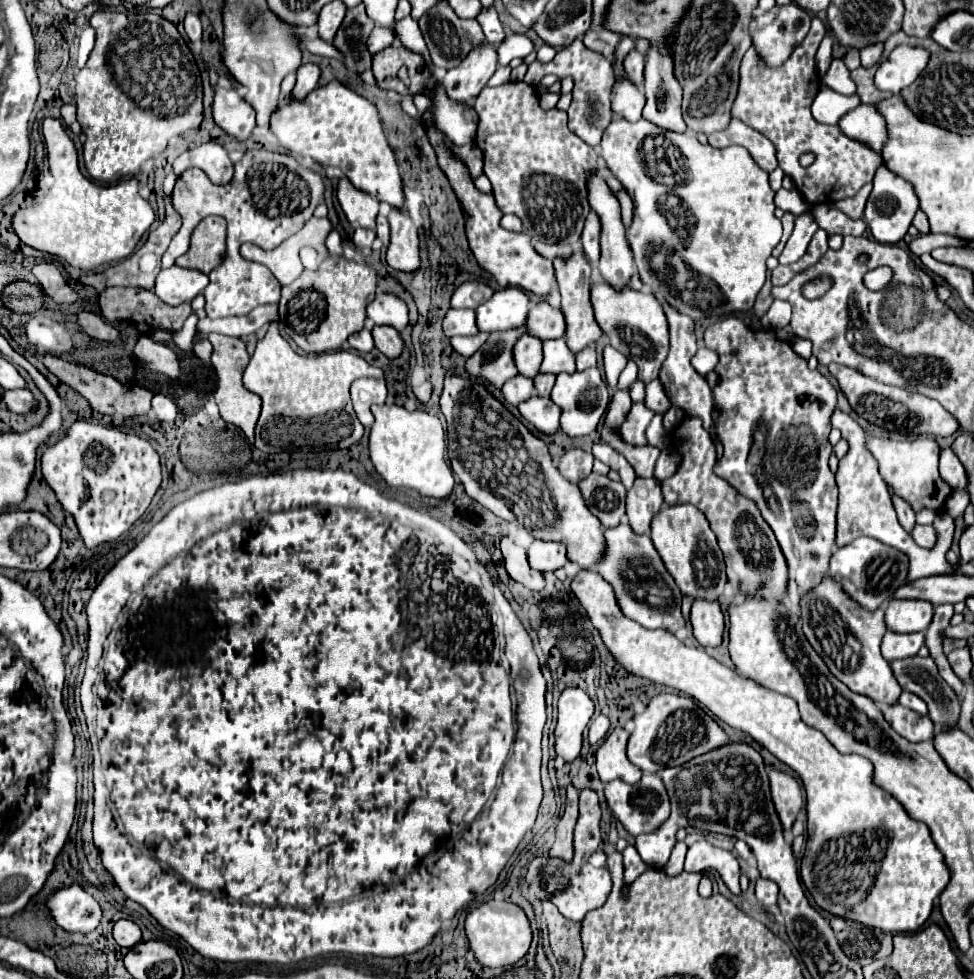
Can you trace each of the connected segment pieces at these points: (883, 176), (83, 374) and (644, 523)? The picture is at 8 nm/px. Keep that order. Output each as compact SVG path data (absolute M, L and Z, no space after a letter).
M885 166L877 168L875 178L873 178L873 190L867 200L865 214L863 214L873 238L879 242L885 242L885 244L897 244L899 240L903 240L917 208L919 208L919 200L913 192L913 186L909 182L905 182L903 178L895 176L893 172L889 172Z
M47 354L43 358L43 364L49 372L53 372L61 382L69 384L73 390L77 390L79 394L83 394L83 398L87 398L89 406L101 414L109 414L109 416L139 416L139 414L145 414L149 408L151 408L151 398L153 394L141 386L129 386L129 384L123 384L119 382L117 378L113 376L105 376L101 372L95 372L91 370L89 366L85 364L75 364L75 362L65 362L57 356L51 356Z
M637 478L633 488L627 492L627 518L633 532L647 534L651 530L651 520L655 512L661 508L663 508L663 496L659 480Z

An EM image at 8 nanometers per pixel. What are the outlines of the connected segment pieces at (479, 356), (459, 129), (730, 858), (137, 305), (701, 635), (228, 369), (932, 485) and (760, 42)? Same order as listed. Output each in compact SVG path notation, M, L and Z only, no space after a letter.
M523 328L517 330L505 330L505 332L493 332L481 350L477 350L471 358L465 362L465 372L471 378L483 378L491 382L495 388L501 388L507 380L517 376L517 368L513 362L513 344L515 340L525 332Z
M437 82L437 92L433 94L417 94L413 102L421 114L433 112L433 120L437 120L437 128L457 146L469 144L475 138L477 114L467 104L457 104L445 96L445 90Z
M699 840L693 846L688 847L684 870L687 872L703 872L707 868L717 870L719 876L723 878L723 882L727 884L727 888L735 896L741 894L737 858L723 848L717 848L717 846L709 844L707 840Z
M105 288L99 294L99 306L107 320L147 322L163 330L177 330L191 316L191 304L169 306L145 288Z
M695 600L691 606L693 636L701 646L721 646L725 632L725 616L719 602Z
M209 334L207 338L213 344L211 364L215 368L217 377L214 398L219 408L219 414L225 422L231 422L231 424L239 426L245 432L245 436L249 440L253 440L255 422L257 422L259 410L261 410L261 398L257 398L253 392L245 390L245 386L241 382L241 374L243 374L245 366L249 364L249 354L245 350L245 344L239 338L231 338L231 336L223 336L223 334Z
M918 435L916 438L897 442L888 437L871 437L867 438L865 446L879 462L879 472L883 480L889 486L893 486L895 494L905 498L913 506L915 512L919 512L921 508L933 508L933 510L943 508L943 502L951 494L951 488L945 482L941 482L939 478L939 470L937 470L939 446L933 438Z
M775 4L769 12L763 12L751 20L749 32L751 32L751 40L753 40L753 46L759 54L759 58L767 66L779 68L791 56L795 46L807 36L809 24L811 24L809 14L803 8L799 8L797 4L783 4L783 6Z

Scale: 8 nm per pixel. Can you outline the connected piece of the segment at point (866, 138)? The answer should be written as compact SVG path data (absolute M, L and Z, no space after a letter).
M859 104L855 110L841 116L837 126L851 140L857 140L867 148L873 148L873 152L881 154L881 148L887 140L887 124L885 118L877 112L877 104Z

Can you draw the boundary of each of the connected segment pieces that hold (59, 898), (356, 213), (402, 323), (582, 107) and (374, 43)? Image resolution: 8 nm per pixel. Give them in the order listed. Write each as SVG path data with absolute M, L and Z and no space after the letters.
M79 884L57 890L49 898L49 908L55 924L67 932L87 934L99 926L103 916L99 902Z
M347 178L339 180L337 198L339 198L339 204L341 204L347 220L351 222L351 226L375 228L375 216L379 212L379 202L375 198L371 198L365 192L351 186L351 182Z
M379 292L375 300L369 302L367 316L375 324L389 324L401 332L407 326L407 304L391 292Z
M579 36L577 40L573 40L573 44L569 44L569 48L561 48L551 62L541 64L535 60L535 62L528 64L524 81L532 86L538 86L542 77L547 74L559 74L559 76L571 76L573 78L575 88L573 88L573 100L569 106L569 130L575 132L589 146L599 146L601 136L603 136L605 128L609 126L611 114L613 114L611 90L615 84L615 76L613 76L611 62L605 60L599 52L585 48L583 38Z
M375 26L375 28L373 28L373 32L369 34L367 48L369 48L369 52L371 52L371 54L375 54L375 52L379 52L379 50L383 50L383 48L391 46L391 44L395 42L393 38L395 38L395 36L393 36L393 32L389 32L387 28Z

